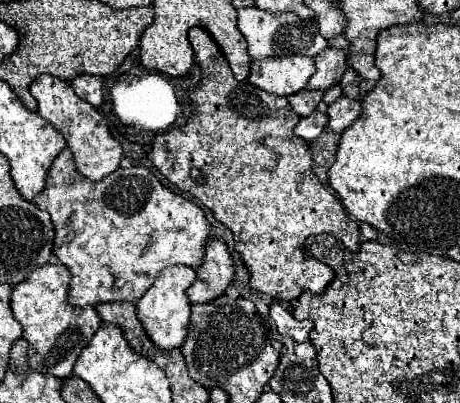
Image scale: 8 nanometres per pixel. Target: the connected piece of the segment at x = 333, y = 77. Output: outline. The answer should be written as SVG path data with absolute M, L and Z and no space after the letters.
M326 48L316 56L316 72L308 80L306 90L328 90L340 82L340 76L348 68L348 54L340 48Z

